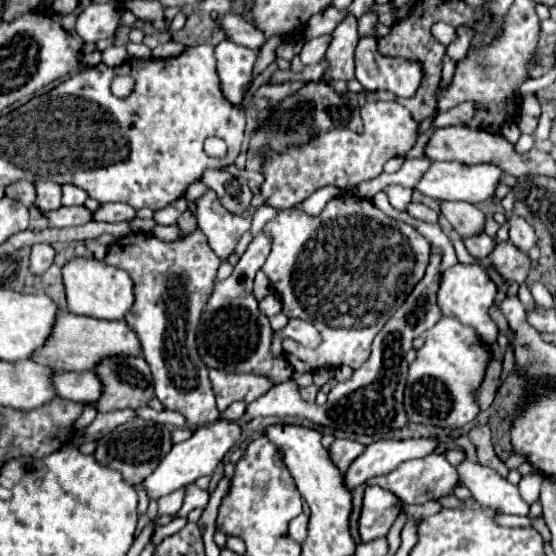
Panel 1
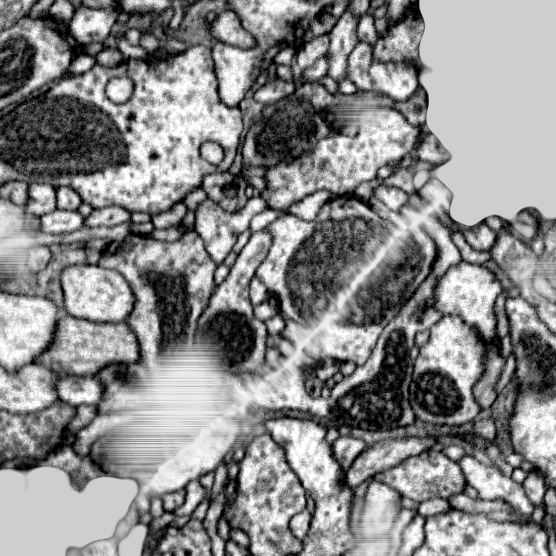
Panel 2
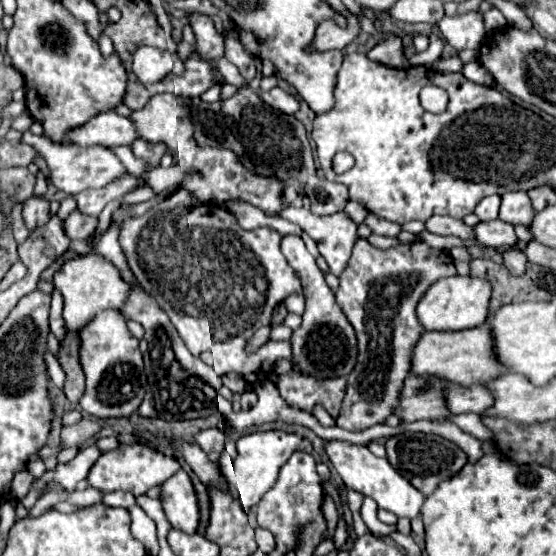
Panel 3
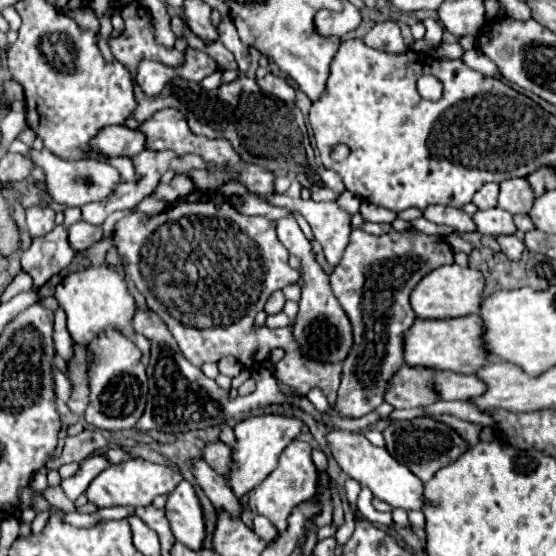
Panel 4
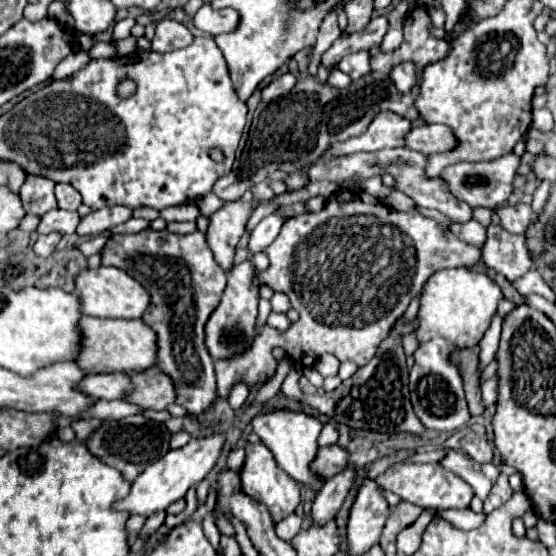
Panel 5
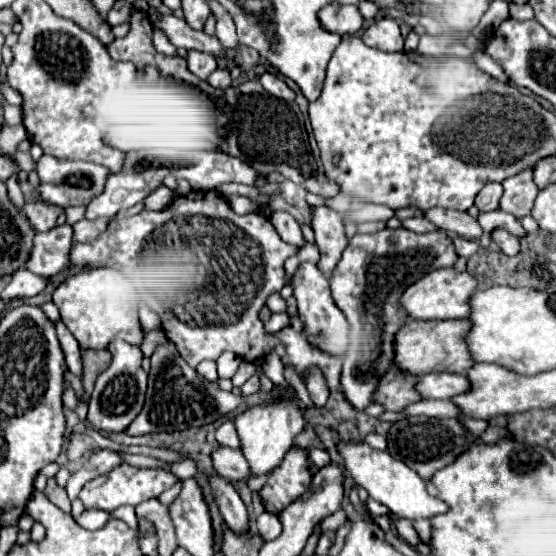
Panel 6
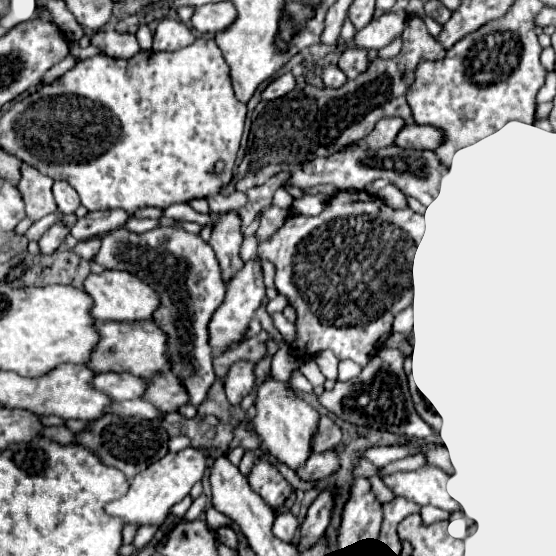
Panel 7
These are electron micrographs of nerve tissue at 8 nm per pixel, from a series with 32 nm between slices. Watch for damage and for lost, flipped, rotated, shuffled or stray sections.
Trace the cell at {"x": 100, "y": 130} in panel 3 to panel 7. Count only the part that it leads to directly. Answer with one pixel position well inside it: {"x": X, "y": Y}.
{"x": 425, "y": 138}

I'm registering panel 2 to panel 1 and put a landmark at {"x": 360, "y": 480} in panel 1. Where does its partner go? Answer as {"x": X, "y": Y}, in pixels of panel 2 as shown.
{"x": 364, "y": 477}

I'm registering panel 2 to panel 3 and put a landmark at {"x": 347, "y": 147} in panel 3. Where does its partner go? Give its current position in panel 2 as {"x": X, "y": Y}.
{"x": 207, "y": 138}

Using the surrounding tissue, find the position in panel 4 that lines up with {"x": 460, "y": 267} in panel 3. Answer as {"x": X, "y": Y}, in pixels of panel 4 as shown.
{"x": 457, "y": 255}

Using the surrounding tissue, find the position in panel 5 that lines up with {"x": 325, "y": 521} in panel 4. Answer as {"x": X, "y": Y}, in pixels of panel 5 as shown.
{"x": 230, "y": 521}

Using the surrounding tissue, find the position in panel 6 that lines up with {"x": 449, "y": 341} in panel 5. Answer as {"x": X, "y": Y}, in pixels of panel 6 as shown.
{"x": 106, "y": 341}

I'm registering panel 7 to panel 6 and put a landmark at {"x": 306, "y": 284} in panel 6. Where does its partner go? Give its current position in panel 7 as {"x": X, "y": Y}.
{"x": 249, "y": 284}

